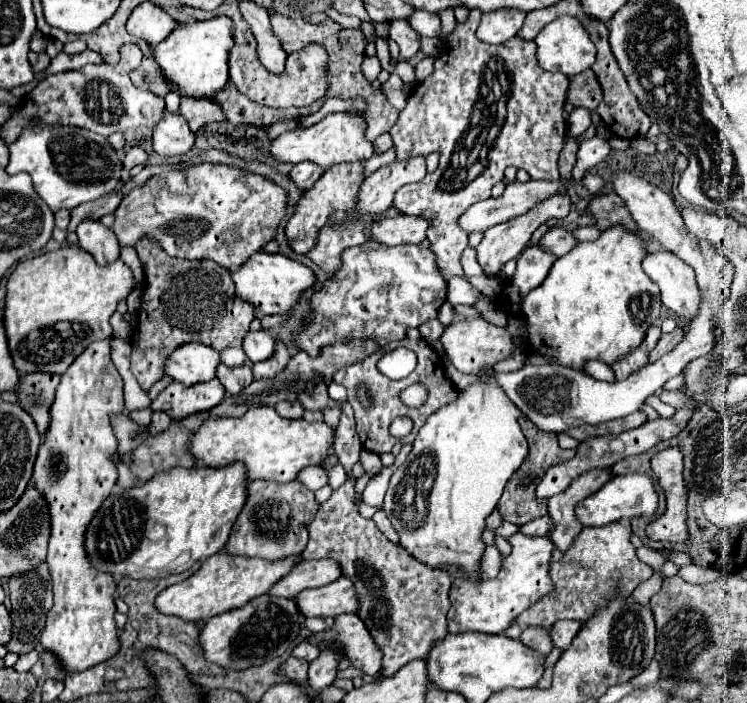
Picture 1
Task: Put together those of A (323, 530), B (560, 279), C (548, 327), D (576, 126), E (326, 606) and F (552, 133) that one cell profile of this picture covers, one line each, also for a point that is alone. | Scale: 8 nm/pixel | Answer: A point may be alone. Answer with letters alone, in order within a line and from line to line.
A
B C
D
E
F

